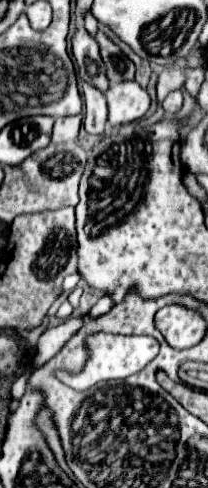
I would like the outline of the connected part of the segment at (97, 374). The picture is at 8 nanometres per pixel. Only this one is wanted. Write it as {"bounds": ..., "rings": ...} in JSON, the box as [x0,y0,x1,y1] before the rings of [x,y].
{"bounds":[55,334,159,391],"rings":[[[97,334],[97,336],[89,336],[87,346],[89,346],[89,360],[87,360],[87,364],[85,364],[81,374],[73,376],[63,372],[63,370],[55,370],[55,378],[76,391],[89,390],[96,383],[103,380],[102,378],[105,378],[105,380],[127,378],[127,376],[143,370],[159,352],[159,344],[151,336],[109,336],[109,334]]]}

